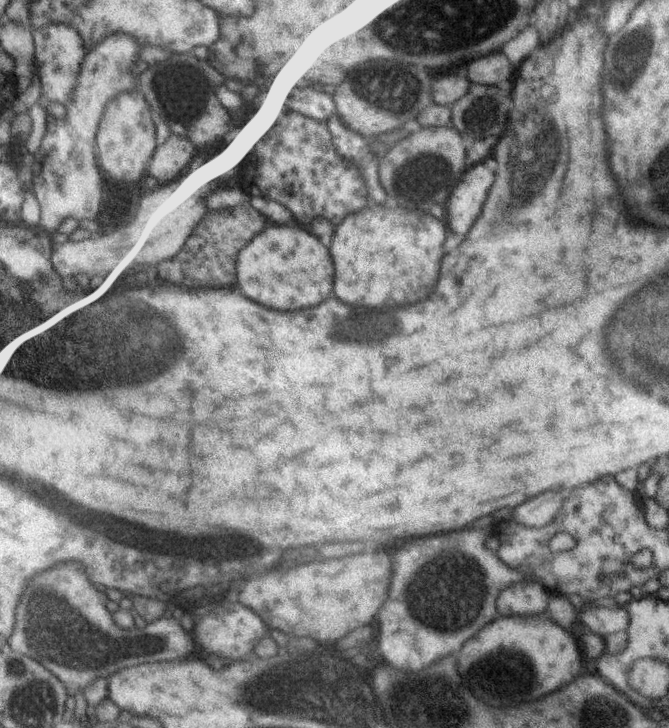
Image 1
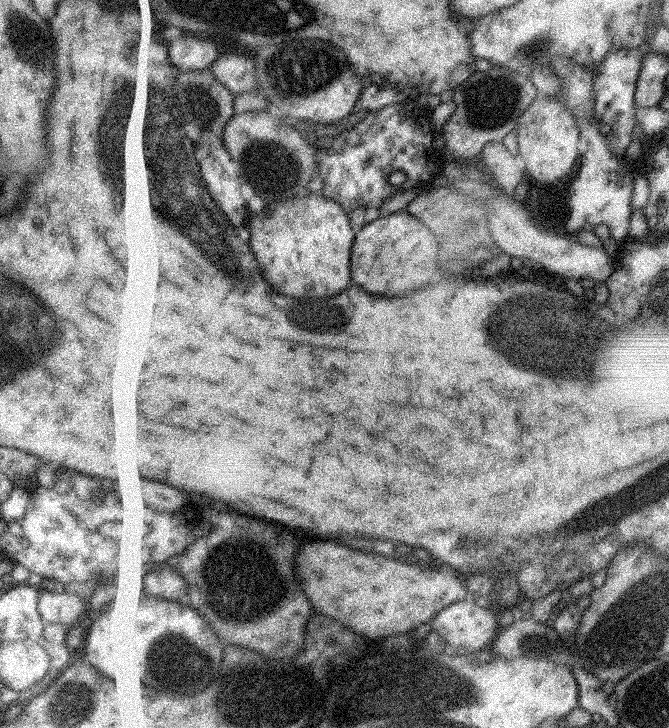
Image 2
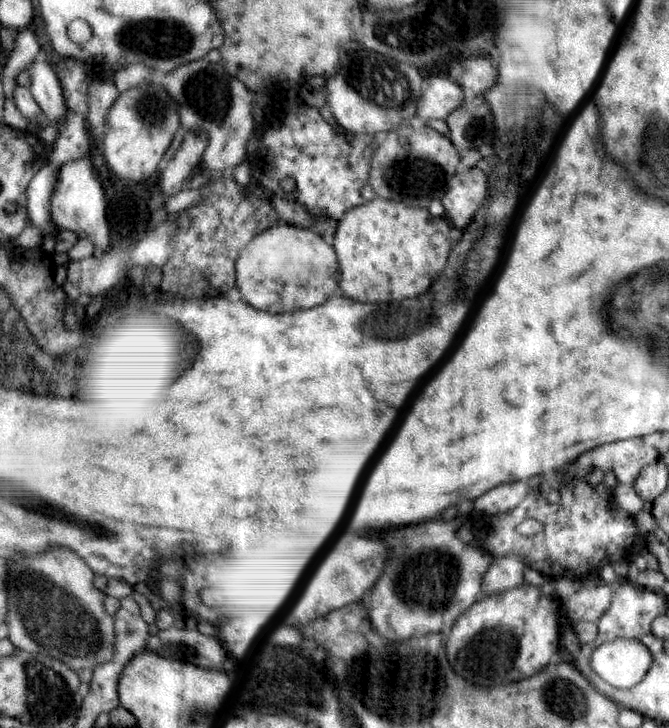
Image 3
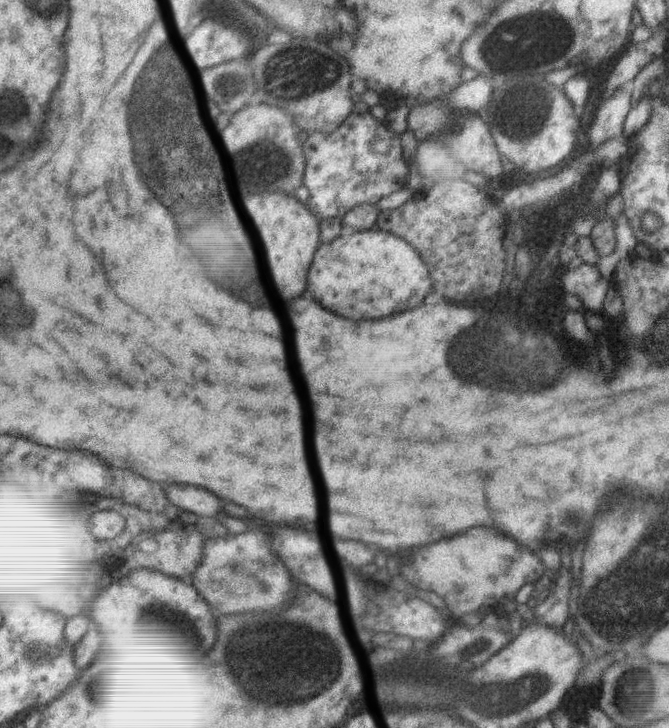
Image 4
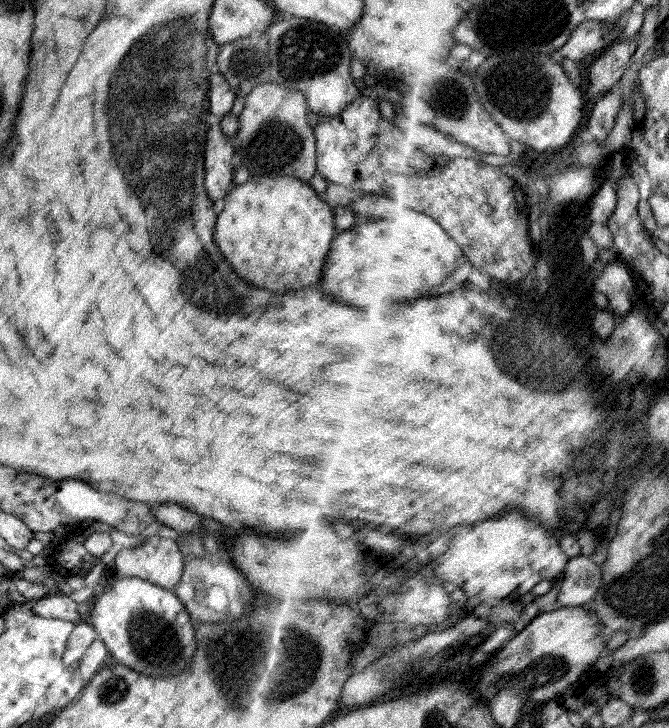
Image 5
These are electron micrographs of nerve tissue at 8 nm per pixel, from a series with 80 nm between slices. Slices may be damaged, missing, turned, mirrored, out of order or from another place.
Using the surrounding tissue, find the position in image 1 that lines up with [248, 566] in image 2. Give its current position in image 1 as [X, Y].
[442, 576]

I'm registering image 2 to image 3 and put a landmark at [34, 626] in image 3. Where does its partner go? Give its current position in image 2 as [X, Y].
[661, 627]

